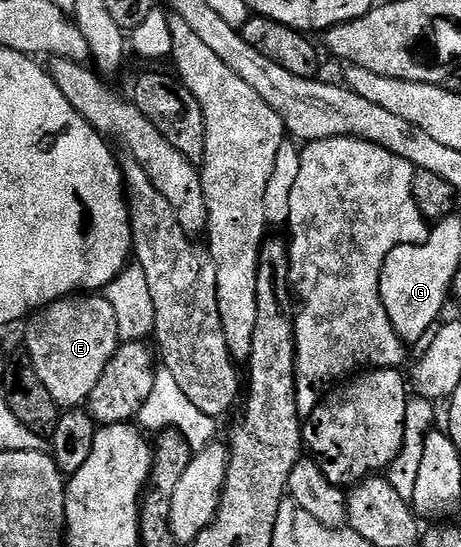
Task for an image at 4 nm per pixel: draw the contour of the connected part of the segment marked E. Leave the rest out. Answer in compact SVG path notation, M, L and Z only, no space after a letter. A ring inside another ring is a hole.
M72 294L54 300L46 308L34 313L26 321L27 344L25 351L45 382L45 390L53 394L60 409L70 410L86 405L97 378L105 371L109 358L119 349L117 314L103 294Z

